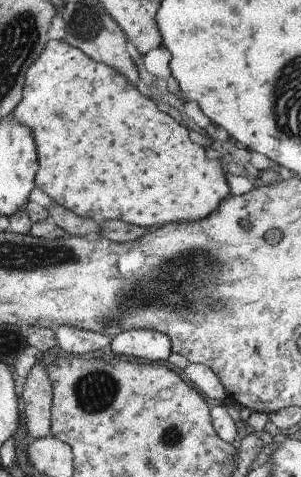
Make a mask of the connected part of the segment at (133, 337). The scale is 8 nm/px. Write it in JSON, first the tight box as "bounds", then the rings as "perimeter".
{"bounds":[110,329,172,361],"perimeter":[[[130,329],[122,331],[116,337],[112,337],[110,345],[112,353],[122,353],[146,361],[164,361],[172,349],[168,345],[168,339],[162,333],[156,331],[144,331],[144,329]]]}

